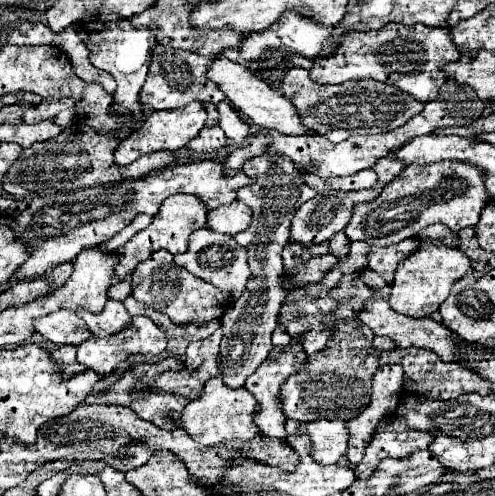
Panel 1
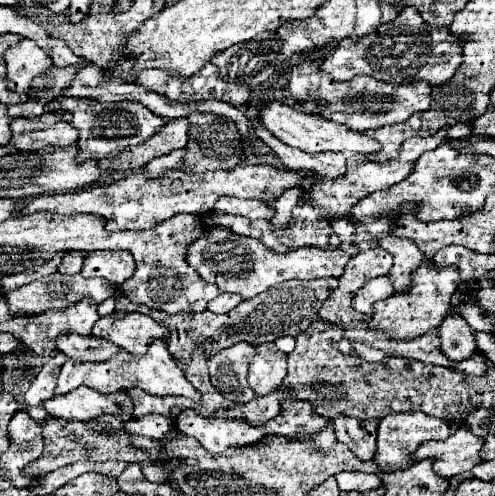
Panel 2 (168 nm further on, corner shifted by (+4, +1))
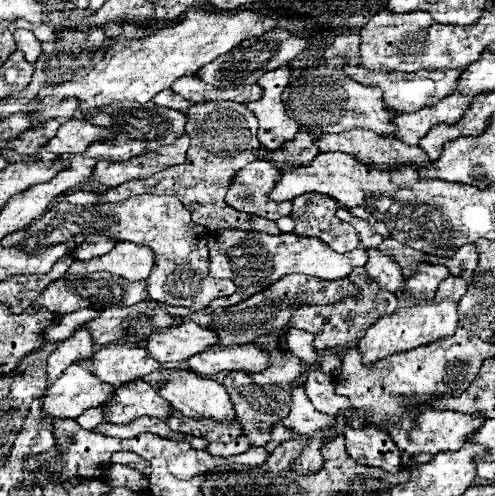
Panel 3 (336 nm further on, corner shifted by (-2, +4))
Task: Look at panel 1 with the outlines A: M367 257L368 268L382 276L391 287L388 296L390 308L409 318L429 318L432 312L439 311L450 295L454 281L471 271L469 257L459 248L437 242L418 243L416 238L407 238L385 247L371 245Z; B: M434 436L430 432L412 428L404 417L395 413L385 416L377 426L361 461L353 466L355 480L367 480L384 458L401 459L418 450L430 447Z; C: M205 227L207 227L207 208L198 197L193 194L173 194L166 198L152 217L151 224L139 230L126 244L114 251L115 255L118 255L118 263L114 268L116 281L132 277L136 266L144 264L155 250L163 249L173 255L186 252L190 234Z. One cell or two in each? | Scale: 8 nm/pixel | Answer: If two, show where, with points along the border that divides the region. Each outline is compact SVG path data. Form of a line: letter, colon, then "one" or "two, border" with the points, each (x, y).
A: two, border (419, 243), (396, 267), (393, 282), (389, 285)
B: one
C: one

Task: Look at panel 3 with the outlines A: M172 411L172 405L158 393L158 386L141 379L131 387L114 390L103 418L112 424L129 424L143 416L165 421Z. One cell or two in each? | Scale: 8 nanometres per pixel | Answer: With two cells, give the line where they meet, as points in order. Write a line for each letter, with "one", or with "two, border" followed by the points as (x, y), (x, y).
A: one

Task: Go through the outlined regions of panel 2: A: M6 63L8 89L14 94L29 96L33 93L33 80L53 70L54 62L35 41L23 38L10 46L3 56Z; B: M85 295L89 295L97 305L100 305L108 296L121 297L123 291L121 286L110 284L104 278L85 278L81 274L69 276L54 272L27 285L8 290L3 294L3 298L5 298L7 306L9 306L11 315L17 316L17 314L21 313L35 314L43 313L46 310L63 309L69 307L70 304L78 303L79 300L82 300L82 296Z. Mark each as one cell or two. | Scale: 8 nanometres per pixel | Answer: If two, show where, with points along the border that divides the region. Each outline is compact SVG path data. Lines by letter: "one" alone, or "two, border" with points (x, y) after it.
A: one
B: one

